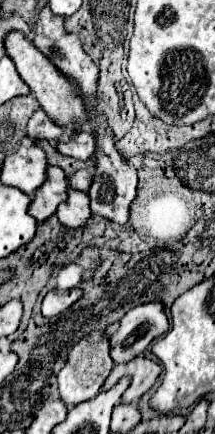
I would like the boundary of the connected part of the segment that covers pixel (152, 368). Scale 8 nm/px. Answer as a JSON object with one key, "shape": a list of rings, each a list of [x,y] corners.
{"shape":[[[138,356],[138,358],[134,358],[134,362],[130,362],[130,364],[116,364],[114,368],[112,368],[112,372],[110,372],[110,376],[106,378],[106,382],[104,382],[104,386],[102,386],[102,392],[104,390],[110,390],[122,376],[128,376],[130,378],[130,386],[126,388],[126,392],[122,394],[122,404],[132,404],[132,402],[136,402],[144,392],[148,392],[150,388],[152,388],[152,384],[156,382],[156,378],[160,376],[160,372],[162,372],[162,368],[156,364],[156,362],[152,362],[152,360],[148,360],[148,358],[144,358],[144,356]]]}

